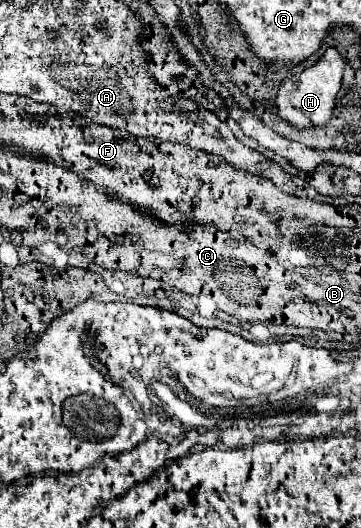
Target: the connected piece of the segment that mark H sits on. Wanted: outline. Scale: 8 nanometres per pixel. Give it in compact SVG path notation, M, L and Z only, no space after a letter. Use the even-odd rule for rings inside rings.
M327 47L323 57L315 65L311 65L309 69L299 73L297 77L283 79L279 85L277 101L275 101L277 109L279 109L279 117L289 121L295 127L325 125L331 119L331 111L335 107L335 95L341 85L343 67L345 67L343 55L335 47Z

